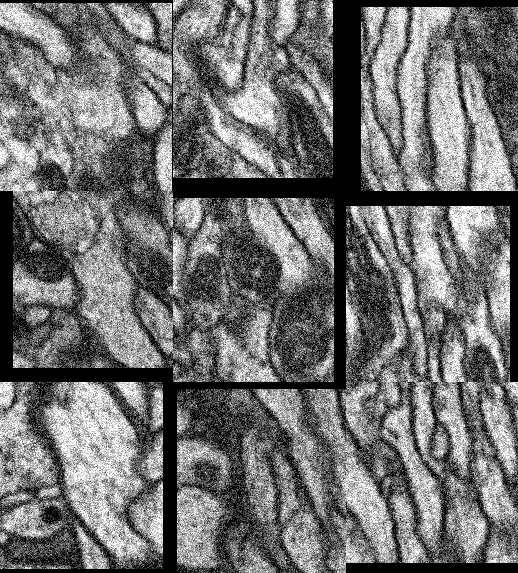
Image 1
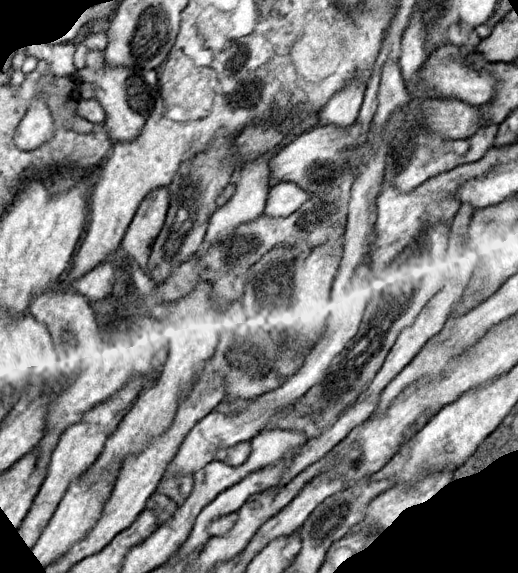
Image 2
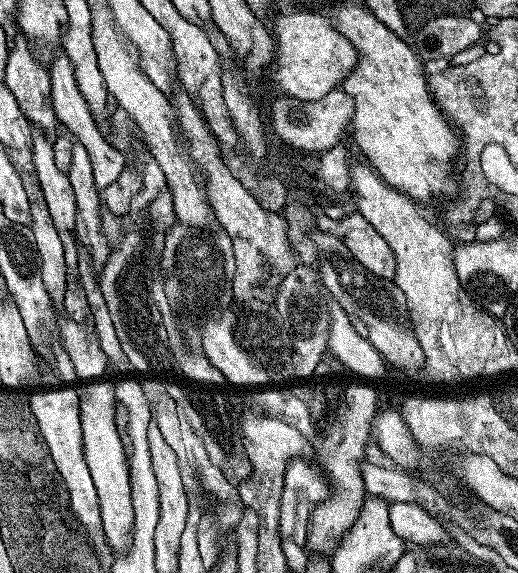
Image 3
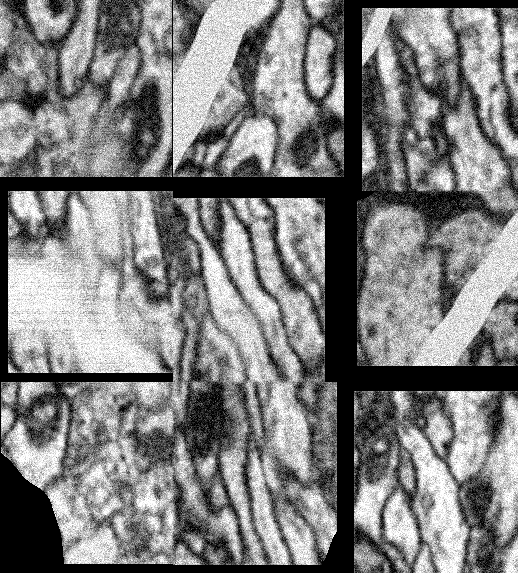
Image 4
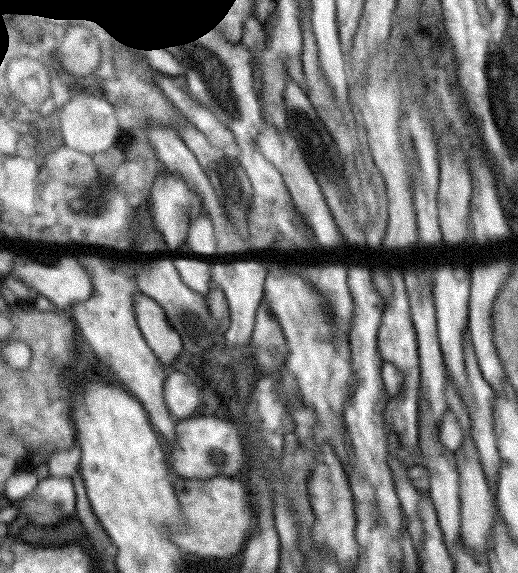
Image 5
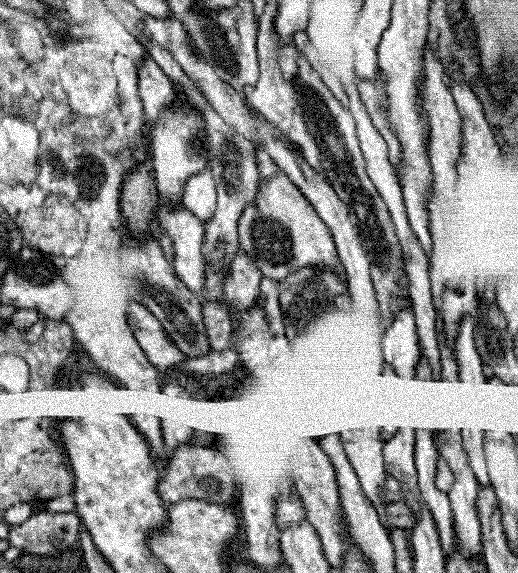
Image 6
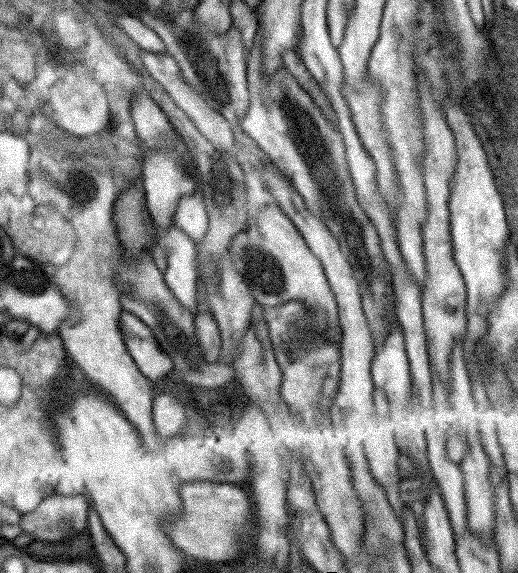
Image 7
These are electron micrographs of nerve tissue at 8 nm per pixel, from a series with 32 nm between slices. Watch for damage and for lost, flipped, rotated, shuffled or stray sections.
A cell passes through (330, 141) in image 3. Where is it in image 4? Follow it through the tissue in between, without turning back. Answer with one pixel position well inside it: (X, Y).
(516, 329)

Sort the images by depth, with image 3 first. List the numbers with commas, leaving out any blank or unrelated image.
3, 1, 2, 6, 7, 5, 4

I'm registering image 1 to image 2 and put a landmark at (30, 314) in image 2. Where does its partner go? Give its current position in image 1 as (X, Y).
(156, 482)

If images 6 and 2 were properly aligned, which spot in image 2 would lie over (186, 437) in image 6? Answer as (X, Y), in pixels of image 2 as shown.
(93, 299)

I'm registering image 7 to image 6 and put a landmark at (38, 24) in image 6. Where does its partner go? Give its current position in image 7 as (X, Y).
(28, 44)

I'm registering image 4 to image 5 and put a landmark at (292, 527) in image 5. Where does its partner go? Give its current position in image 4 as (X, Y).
(389, 52)

